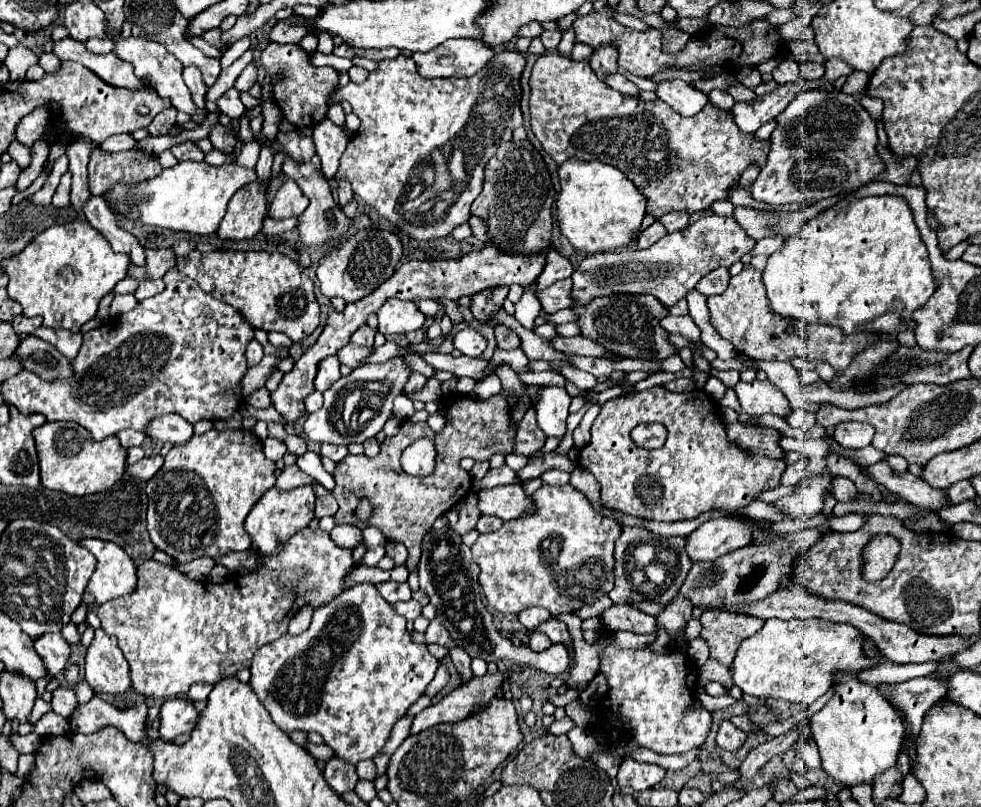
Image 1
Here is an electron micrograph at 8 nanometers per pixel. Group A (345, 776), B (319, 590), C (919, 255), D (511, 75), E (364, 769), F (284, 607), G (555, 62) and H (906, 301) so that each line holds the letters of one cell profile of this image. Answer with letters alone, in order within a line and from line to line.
A
B F
C H
D
E
G

